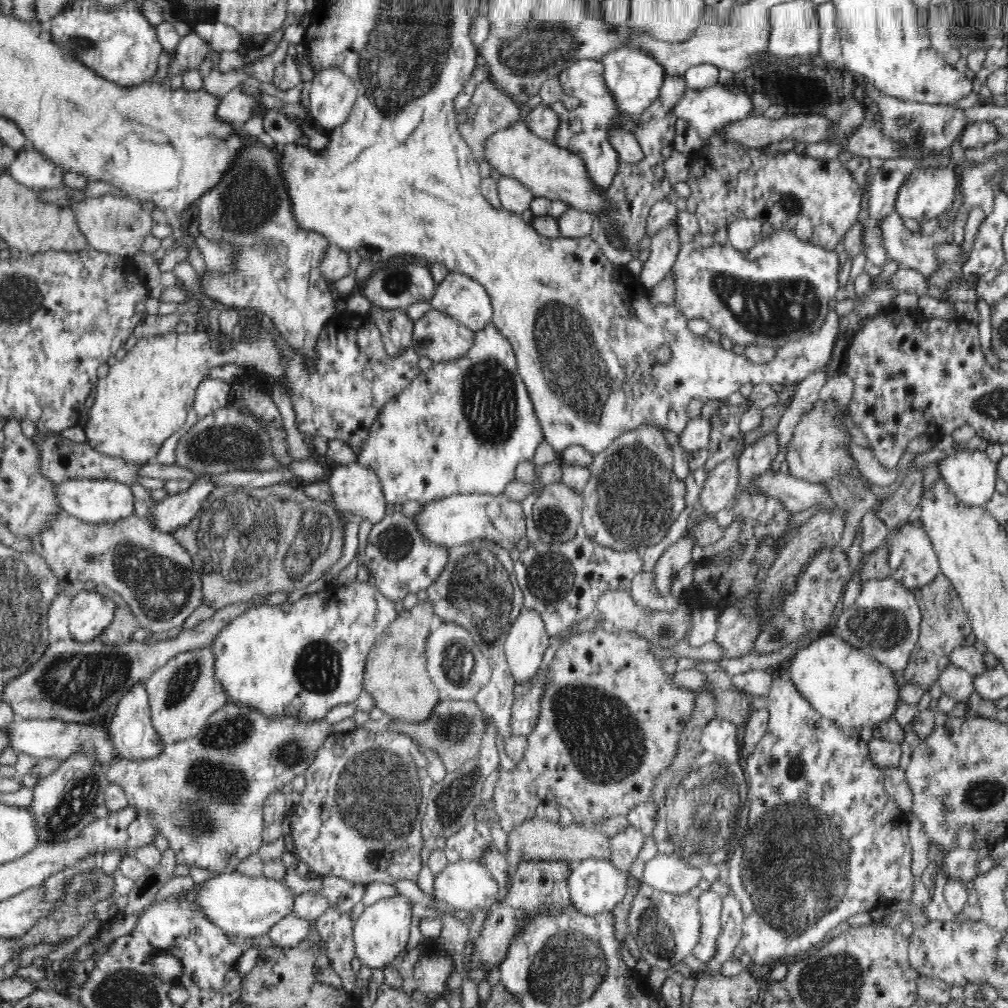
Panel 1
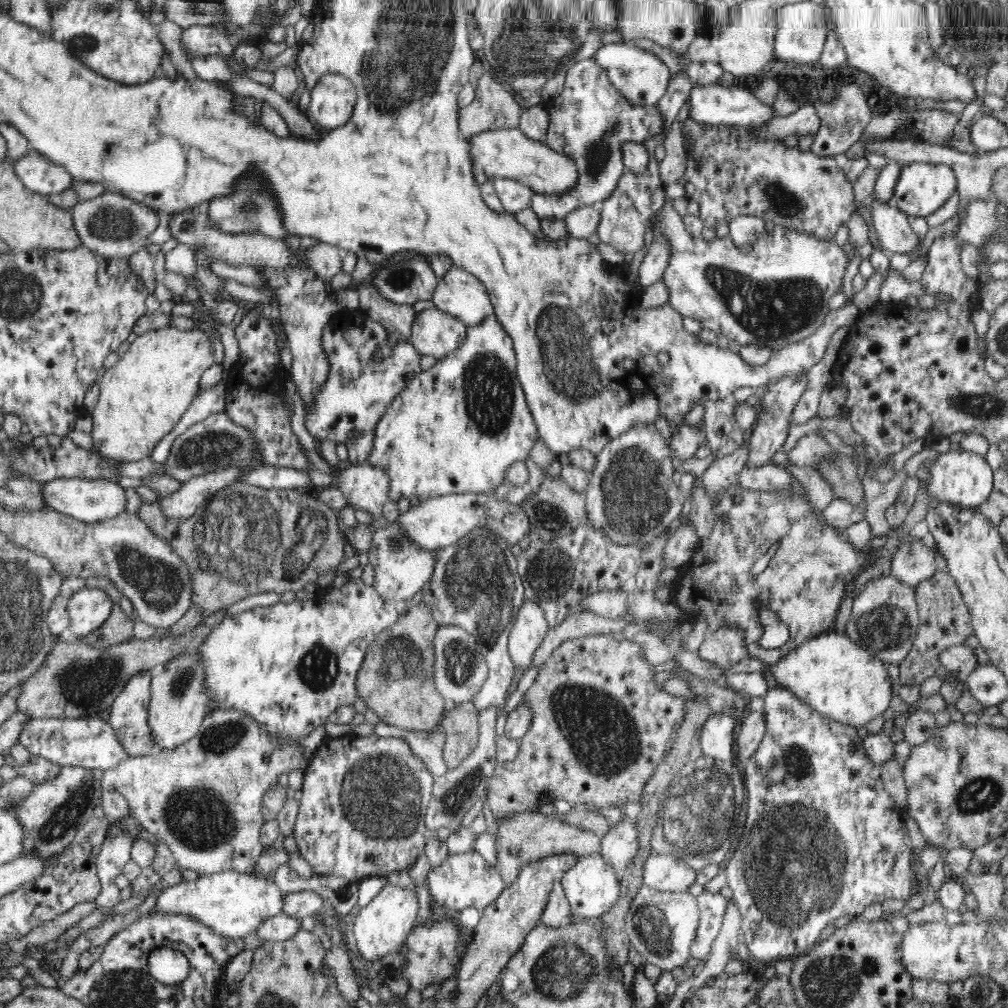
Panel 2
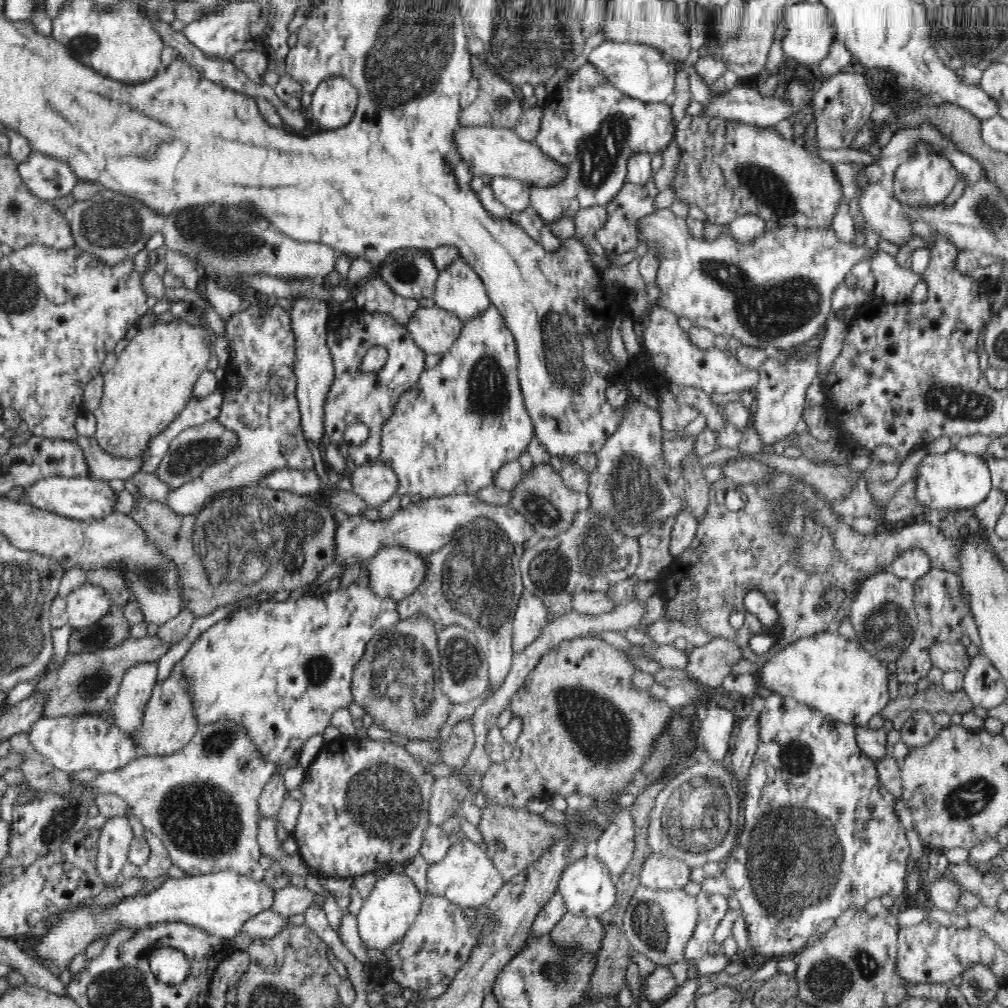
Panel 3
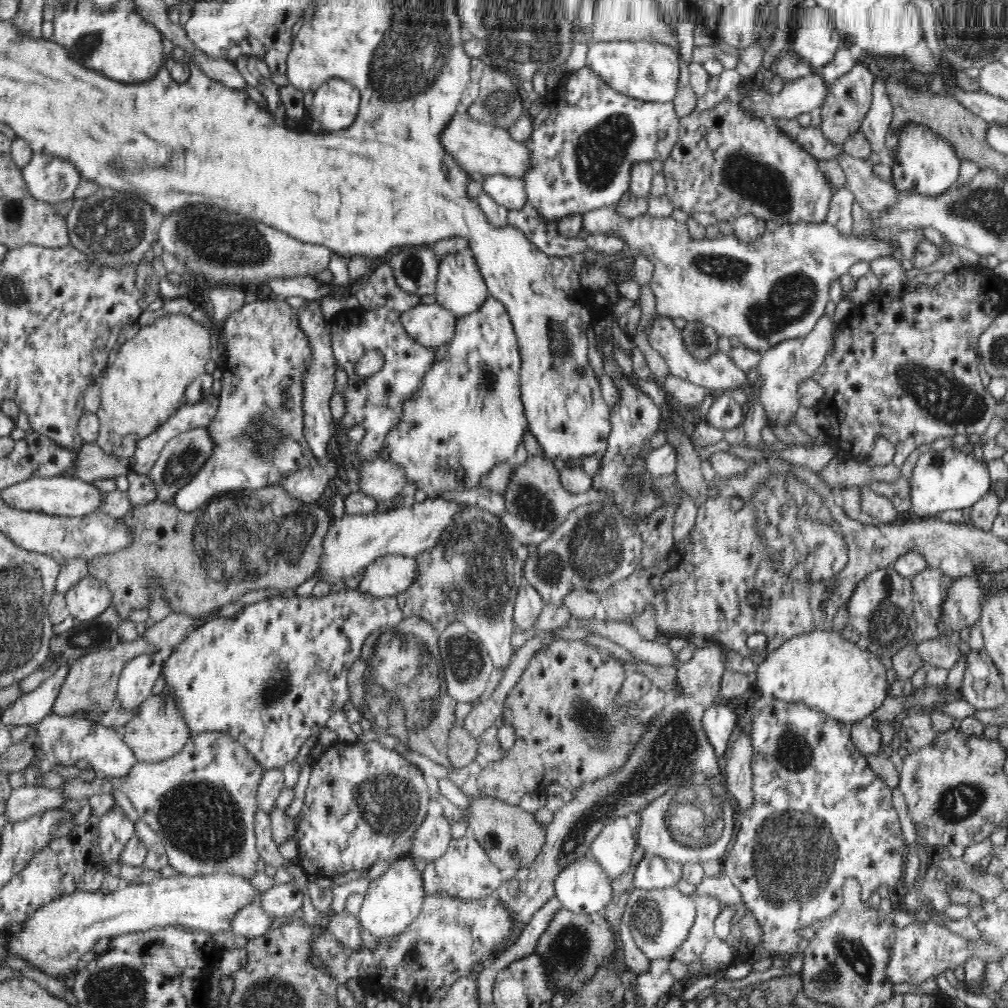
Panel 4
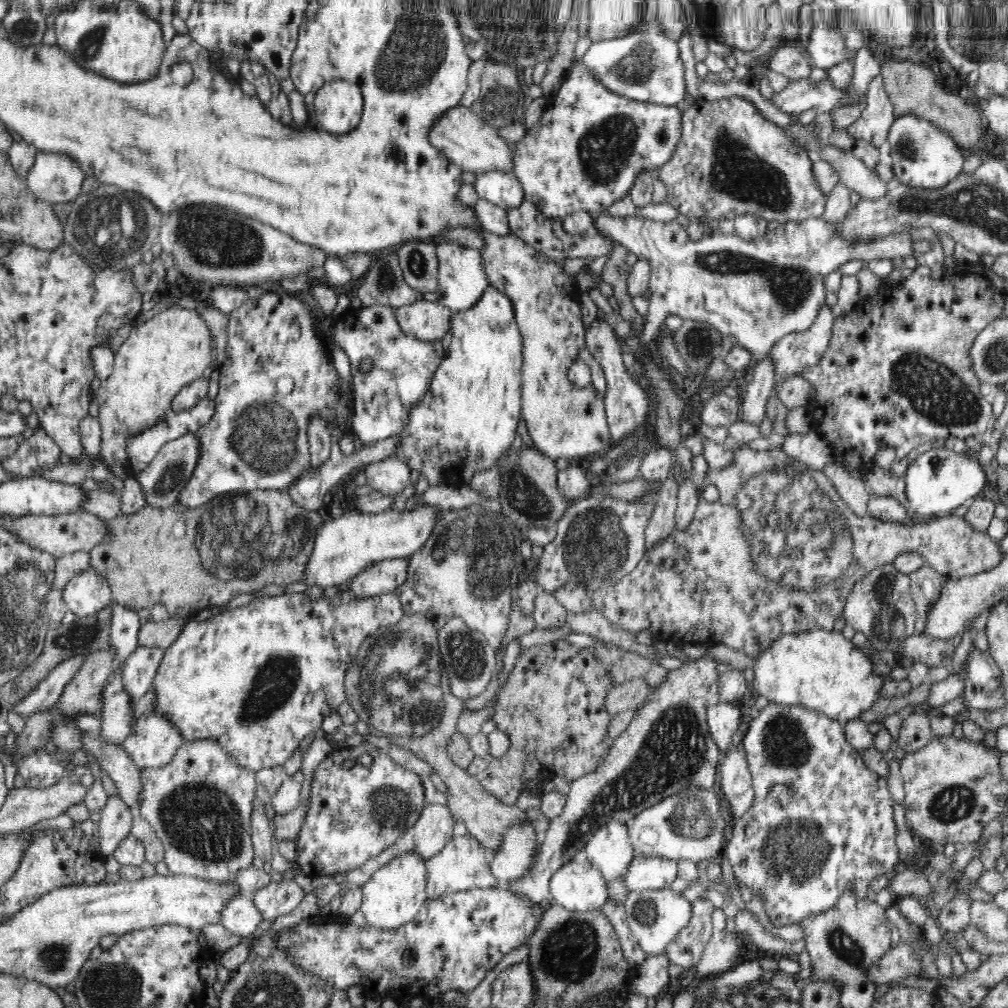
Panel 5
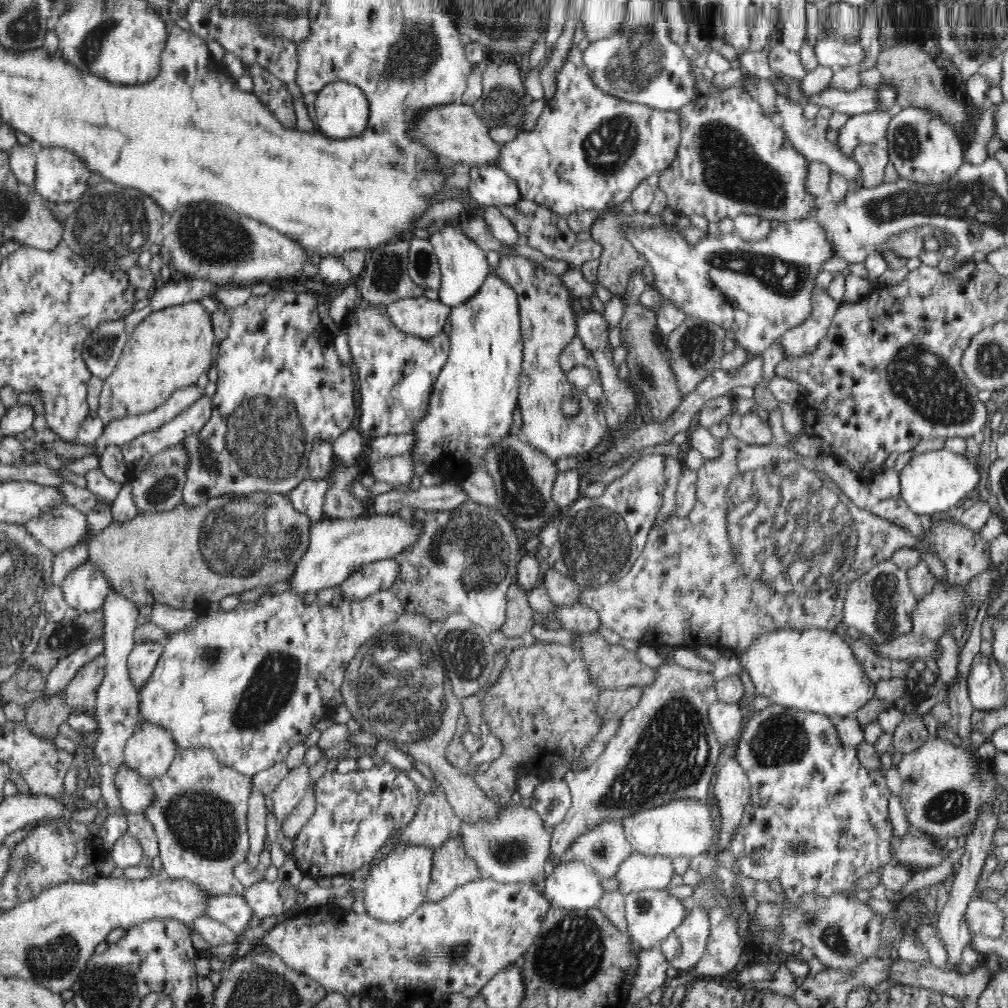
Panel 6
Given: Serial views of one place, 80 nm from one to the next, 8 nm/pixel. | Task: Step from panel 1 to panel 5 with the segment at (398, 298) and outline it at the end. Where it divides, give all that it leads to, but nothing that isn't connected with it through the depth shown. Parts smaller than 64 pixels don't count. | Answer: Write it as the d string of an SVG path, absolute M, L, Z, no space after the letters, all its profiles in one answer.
M410 241L396 249L406 284L422 293L436 292L439 262L434 241Z

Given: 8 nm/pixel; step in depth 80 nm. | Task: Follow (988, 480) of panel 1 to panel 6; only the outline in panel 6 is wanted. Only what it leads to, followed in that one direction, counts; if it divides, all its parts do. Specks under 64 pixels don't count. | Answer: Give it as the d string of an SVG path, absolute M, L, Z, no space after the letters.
M944 449L923 450L920 454L913 455L899 475L901 499L911 512L926 518L936 513L950 513L953 506L963 505L966 496L980 482L980 474L972 461Z

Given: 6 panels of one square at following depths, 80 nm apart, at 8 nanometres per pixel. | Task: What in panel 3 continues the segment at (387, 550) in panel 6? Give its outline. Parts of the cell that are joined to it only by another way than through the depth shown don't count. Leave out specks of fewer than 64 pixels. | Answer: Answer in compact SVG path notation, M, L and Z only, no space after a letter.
M449 495L442 496L440 498L431 497L428 499L422 499L418 504L410 503L405 509L399 509L395 512L394 516L390 517L387 521L370 521L361 515L349 516L349 519L345 519L342 522L336 524L333 532L333 548L336 553L336 563L343 564L345 568L349 568L356 564L360 564L363 560L370 560L382 547L391 547L392 545L398 545L407 551L418 553L419 555L426 555L436 550L440 550L446 546L449 541L459 532L463 531L466 524L474 522L476 518L485 516L491 522L497 524L497 526L507 535L508 541L512 544L526 542L532 536L534 530L533 526L524 518L524 515L514 511L514 508L510 506L491 506L482 500L479 500L474 495Z

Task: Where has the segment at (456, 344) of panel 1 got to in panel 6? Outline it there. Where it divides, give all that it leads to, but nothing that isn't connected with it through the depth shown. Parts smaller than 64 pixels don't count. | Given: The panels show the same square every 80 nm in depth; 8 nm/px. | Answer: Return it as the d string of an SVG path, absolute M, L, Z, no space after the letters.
M424 295L384 305L396 328L424 339L443 331L451 311L451 307L439 299L429 300Z

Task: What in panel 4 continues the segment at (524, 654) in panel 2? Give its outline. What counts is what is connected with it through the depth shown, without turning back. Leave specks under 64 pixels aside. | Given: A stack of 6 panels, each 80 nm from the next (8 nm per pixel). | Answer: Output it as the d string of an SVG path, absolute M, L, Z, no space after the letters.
M525 583L519 586L516 589L513 610L513 624L518 628L518 632L530 630L536 624L542 608L544 608L543 598L533 586Z

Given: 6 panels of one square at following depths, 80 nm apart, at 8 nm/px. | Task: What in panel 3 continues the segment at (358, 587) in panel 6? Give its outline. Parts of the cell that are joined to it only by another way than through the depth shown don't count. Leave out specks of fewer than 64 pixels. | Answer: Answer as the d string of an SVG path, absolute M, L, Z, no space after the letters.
M398 545L382 547L368 561L368 588L395 601L410 596L426 578L424 556Z

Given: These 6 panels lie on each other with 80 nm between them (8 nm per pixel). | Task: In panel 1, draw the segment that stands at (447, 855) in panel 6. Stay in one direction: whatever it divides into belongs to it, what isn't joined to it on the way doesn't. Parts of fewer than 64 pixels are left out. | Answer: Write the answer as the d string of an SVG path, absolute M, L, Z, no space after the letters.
M464 860L455 862L455 864L448 862L443 872L435 876L433 896L436 900L446 902L448 906L452 906L456 911L474 911L490 908L497 902L498 891L498 883L482 861Z

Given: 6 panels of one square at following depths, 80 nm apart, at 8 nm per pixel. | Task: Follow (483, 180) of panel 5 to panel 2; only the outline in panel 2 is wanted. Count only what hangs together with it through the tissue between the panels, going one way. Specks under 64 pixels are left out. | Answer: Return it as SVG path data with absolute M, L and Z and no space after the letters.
M495 177L493 186L504 210L517 213L530 207L534 191L524 183L511 178Z

